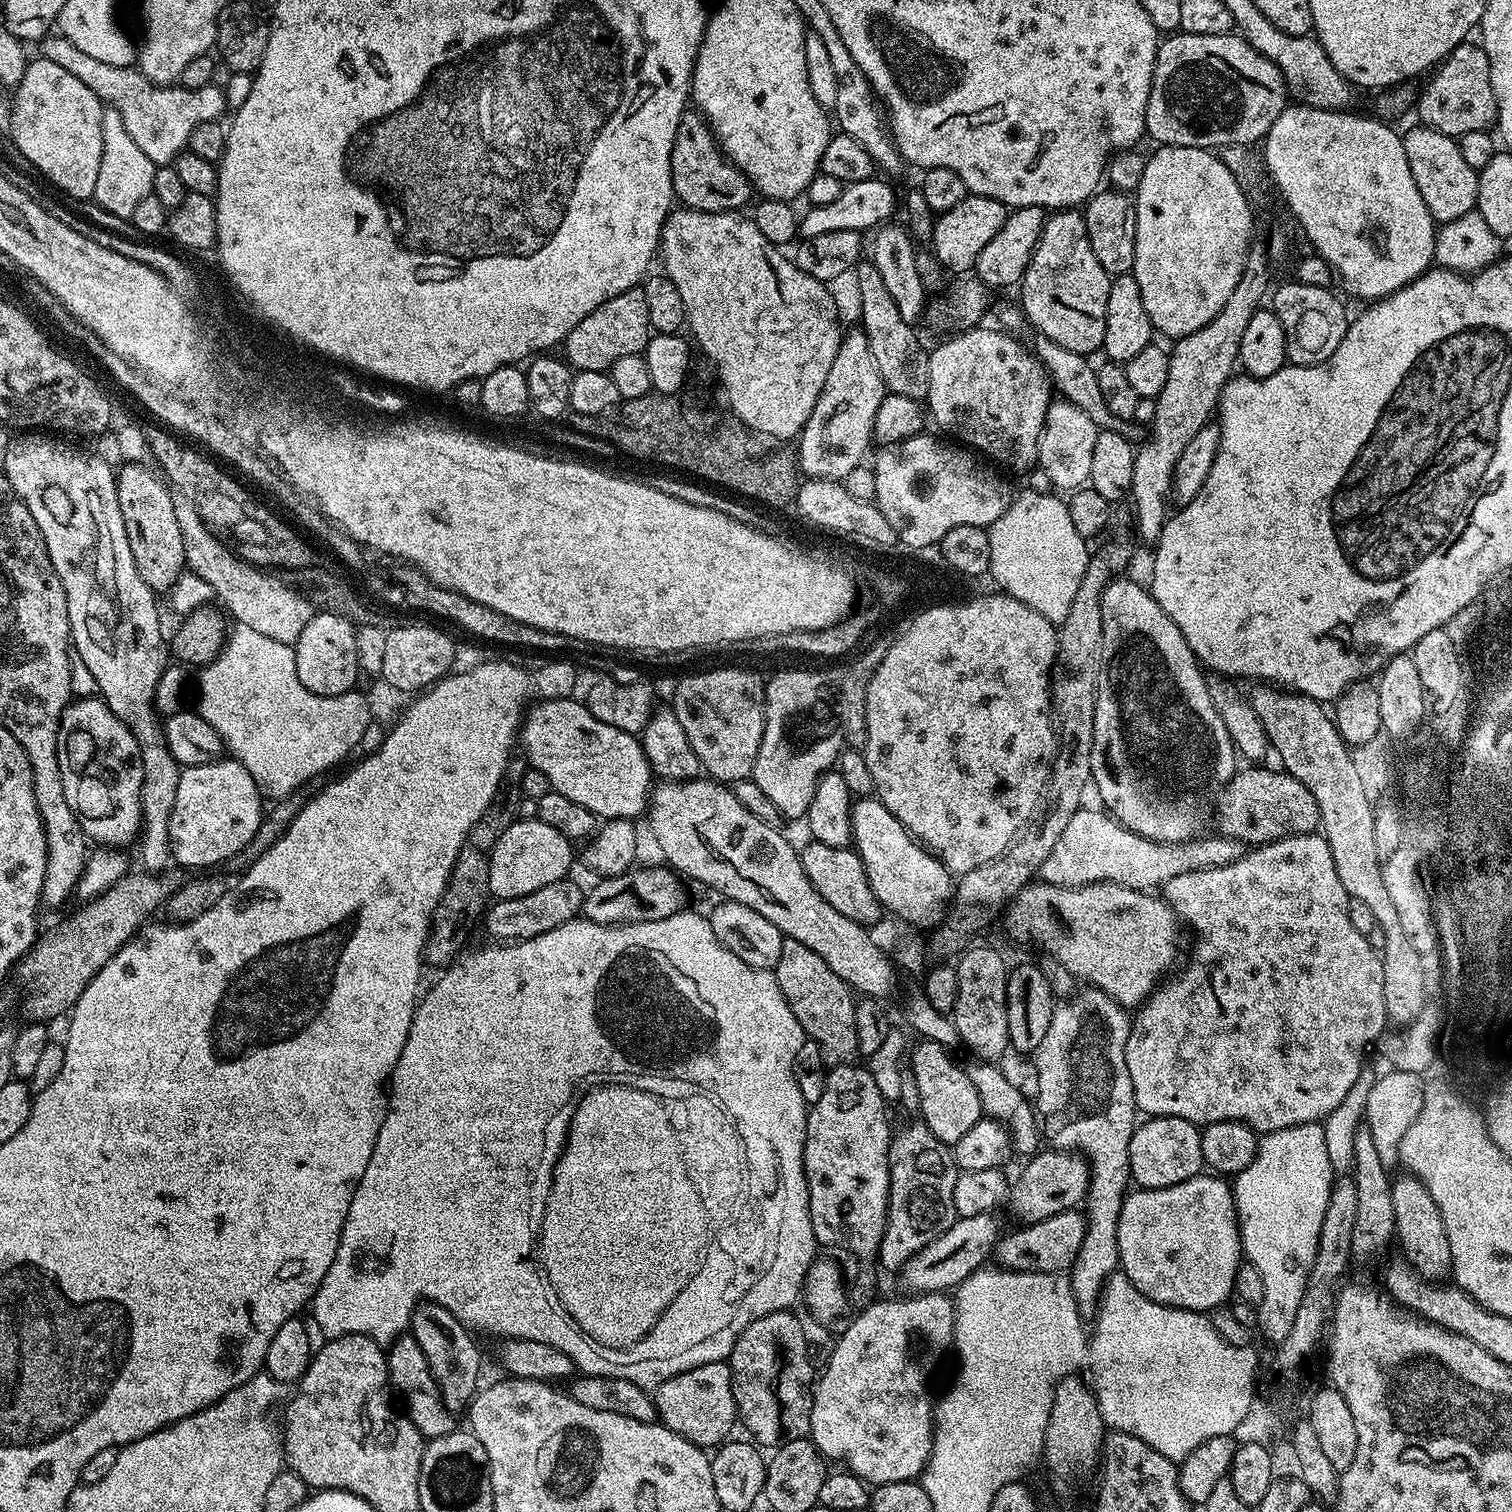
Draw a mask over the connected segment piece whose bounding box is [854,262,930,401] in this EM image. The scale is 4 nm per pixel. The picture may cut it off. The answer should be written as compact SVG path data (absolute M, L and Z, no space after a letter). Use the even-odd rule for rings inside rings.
M871 262L857 264L854 269L855 276L856 288L860 291L859 323L870 342L870 354L874 354L878 362L878 374L882 374L885 389L894 396L923 401L930 386L929 349L920 345L920 340L916 337L917 329L902 318L898 302L891 298L881 275Z

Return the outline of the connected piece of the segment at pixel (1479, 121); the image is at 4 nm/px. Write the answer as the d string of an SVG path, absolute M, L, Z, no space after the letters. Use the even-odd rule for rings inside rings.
M1465 42L1458 45L1440 61L1428 78L1424 93L1418 96L1420 116L1424 119L1421 121L1427 127L1459 138L1462 134L1470 134L1470 130L1487 132L1497 123L1496 99L1490 86L1490 62L1486 58L1486 50L1479 43Z

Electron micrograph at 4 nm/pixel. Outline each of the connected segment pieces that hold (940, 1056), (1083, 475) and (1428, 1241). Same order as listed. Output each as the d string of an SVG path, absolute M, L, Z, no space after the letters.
M921 1039L920 1045L916 1049L911 1049L912 1070L910 1076L918 1084L921 1106L919 1115L922 1123L946 1145L954 1146L974 1126L982 1119L982 1109L978 1090L974 1090L974 1082L970 1082L967 1071L963 1067L952 1061L952 1056L947 1047L933 1040Z
M1060 398L1049 406L1044 433L1040 436L1038 468L1044 471L1053 489L1080 488L1088 484L1097 431L1096 423L1069 400Z
M1411 1174L1403 1175L1392 1180L1395 1239L1398 1242L1400 1240L1401 1246L1404 1247L1403 1259L1415 1268L1419 1276L1433 1282L1443 1281L1452 1271L1452 1258L1442 1214L1423 1181Z

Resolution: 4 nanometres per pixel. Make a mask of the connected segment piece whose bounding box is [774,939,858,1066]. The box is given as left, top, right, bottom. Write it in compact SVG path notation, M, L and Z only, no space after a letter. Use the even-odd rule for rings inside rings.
M785 939L782 958L778 958L774 975L805 1037L820 1048L825 1065L849 1063L857 1055L858 1046L854 1022L857 1001L852 1000L853 989L842 978L838 978L838 974L834 974L834 970L830 970L830 966L826 966L826 962L818 958L814 950L810 950L810 946L802 946L802 942L797 940Z

